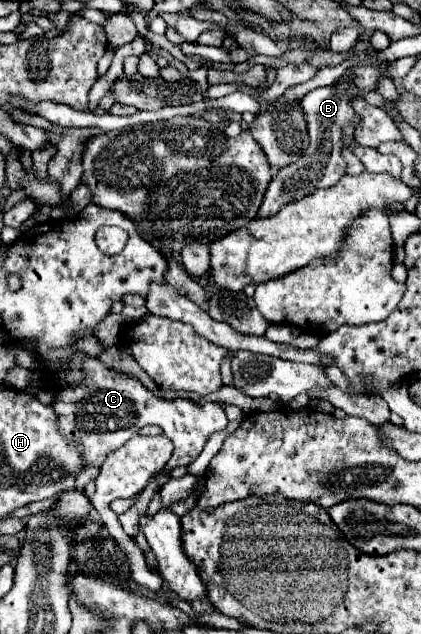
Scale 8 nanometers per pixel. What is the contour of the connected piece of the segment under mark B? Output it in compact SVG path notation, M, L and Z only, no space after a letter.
M376 62L372 66L354 68L354 76L352 76L350 82L340 80L334 86L316 88L316 90L308 92L302 98L300 106L308 116L308 134L310 134L310 146L308 146L306 158L290 164L290 168L284 168L274 176L274 180L270 182L268 190L266 190L264 202L262 202L260 210L258 210L258 216L256 216L258 220L264 220L264 218L270 218L270 216L278 214L282 206L286 206L290 202L296 202L296 200L312 194L318 188L326 188L326 186L336 184L346 174L340 150L344 148L342 126L348 124L352 120L352 116L354 116L354 110L350 106L350 98L360 96L360 90L374 90L376 88L378 78L384 76L378 66L380 66L380 62Z

